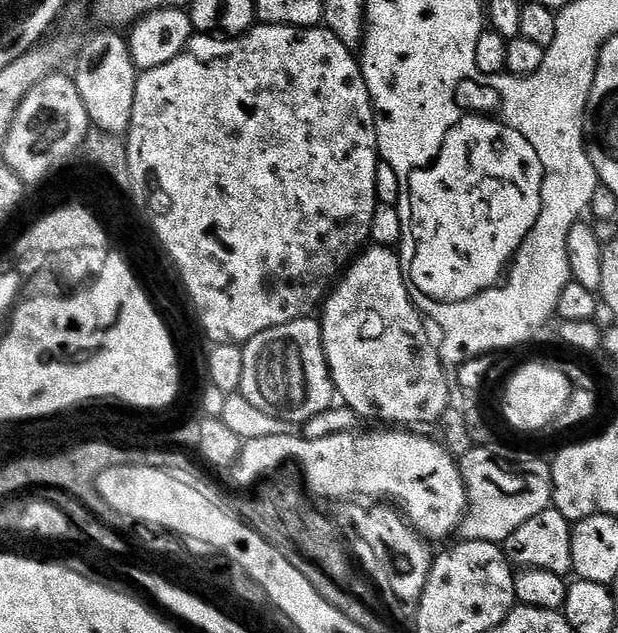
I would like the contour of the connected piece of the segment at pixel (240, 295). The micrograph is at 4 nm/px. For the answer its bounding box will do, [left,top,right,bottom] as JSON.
[133,24,381,335]

